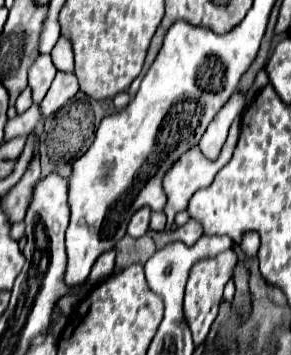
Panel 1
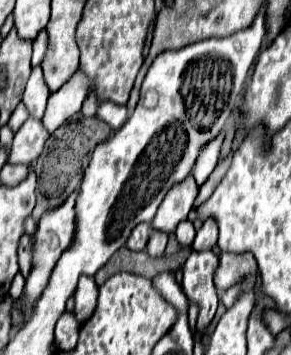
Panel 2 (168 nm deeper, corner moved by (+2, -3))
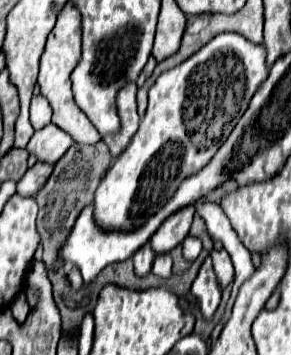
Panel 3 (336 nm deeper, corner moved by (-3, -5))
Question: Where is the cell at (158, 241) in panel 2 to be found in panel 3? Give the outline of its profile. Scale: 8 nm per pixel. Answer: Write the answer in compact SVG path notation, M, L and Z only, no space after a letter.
M164 253L164 255L160 255L160 257L154 259L152 273L156 273L158 277L168 277L170 269L172 269L172 257L170 257L170 253Z

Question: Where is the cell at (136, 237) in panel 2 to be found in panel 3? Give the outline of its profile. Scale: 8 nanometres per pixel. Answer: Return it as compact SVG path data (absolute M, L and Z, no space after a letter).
M146 243L146 245L142 245L134 255L132 255L132 259L134 259L134 269L136 269L136 275L146 275L146 273L150 273L150 269L152 269L152 261L154 261L154 253L152 253L152 247L150 247L150 243Z

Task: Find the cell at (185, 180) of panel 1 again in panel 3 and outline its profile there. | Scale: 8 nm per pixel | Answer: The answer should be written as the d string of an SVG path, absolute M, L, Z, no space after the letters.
M188 205L188 209L180 209L180 213L172 213L172 217L168 217L168 221L164 221L164 225L160 225L160 229L152 235L152 249L156 253L168 253L176 245L180 245L190 231L192 217L194 205Z

